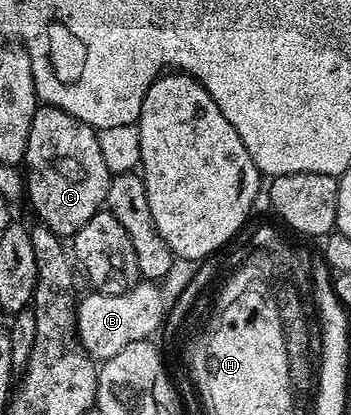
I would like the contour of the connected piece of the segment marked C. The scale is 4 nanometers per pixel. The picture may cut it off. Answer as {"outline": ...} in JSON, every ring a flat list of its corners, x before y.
{"outline":[[50,106,36,107,33,126,29,126,29,142,25,150,26,199,31,199,31,208,36,212,38,223,56,232,60,238,74,238,77,230,93,218,106,205,107,191,112,173,105,166,105,158,101,158,99,134,90,124,73,118,73,114,65,114,65,110]]}

